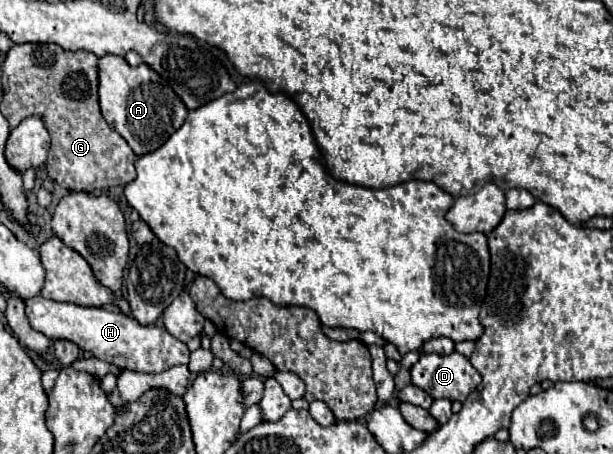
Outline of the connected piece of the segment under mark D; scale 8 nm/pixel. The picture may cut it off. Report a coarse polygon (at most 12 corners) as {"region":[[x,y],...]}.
{"region":[[421,354],[411,382],[463,402],[481,374],[463,354]]}

